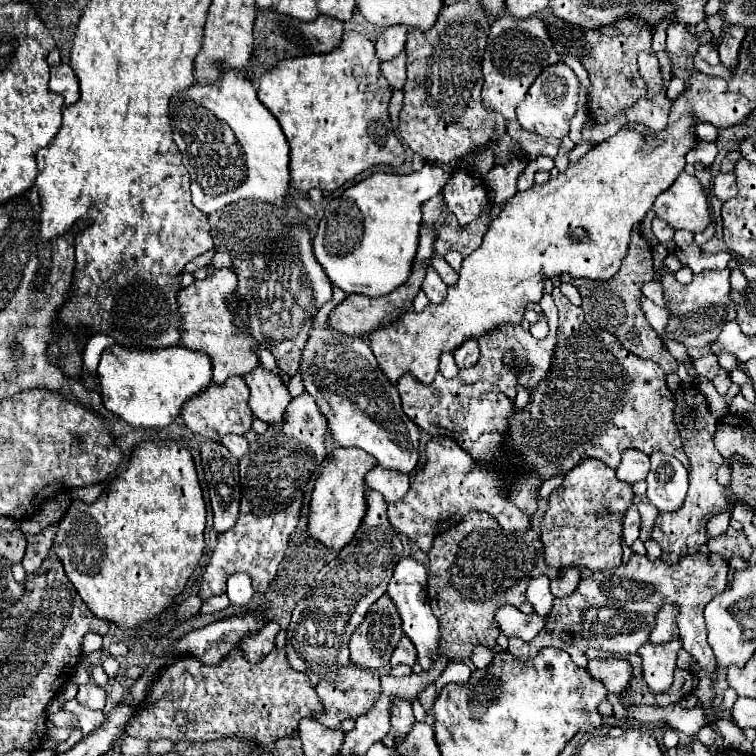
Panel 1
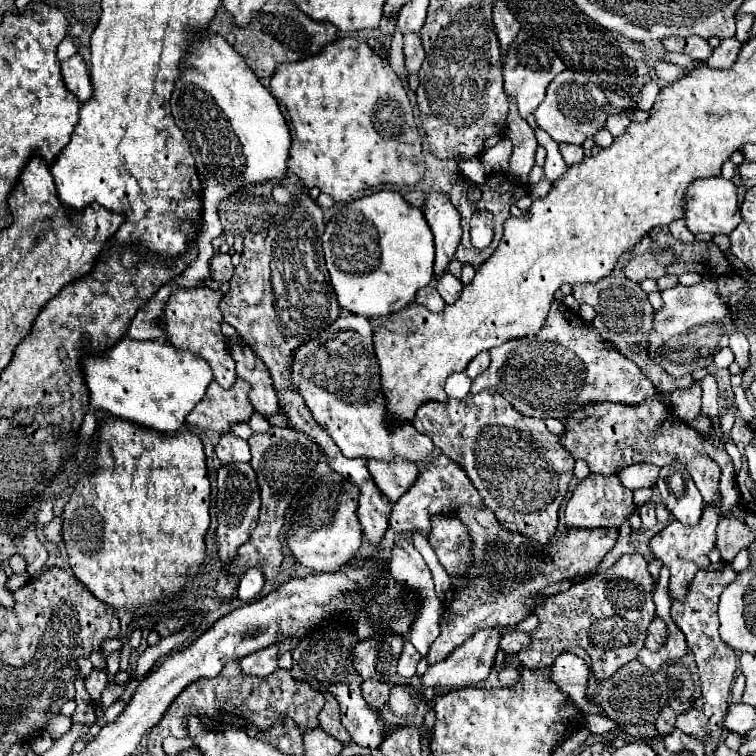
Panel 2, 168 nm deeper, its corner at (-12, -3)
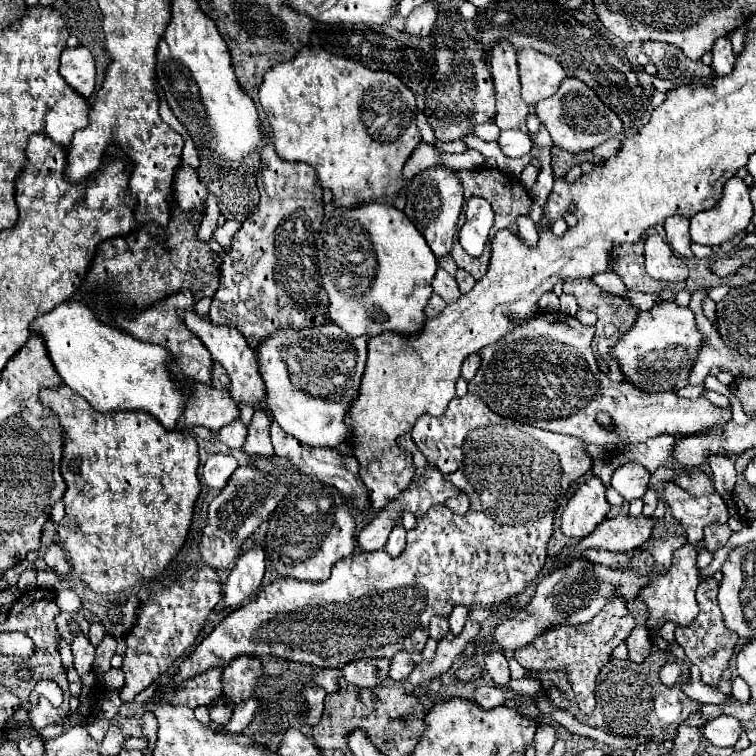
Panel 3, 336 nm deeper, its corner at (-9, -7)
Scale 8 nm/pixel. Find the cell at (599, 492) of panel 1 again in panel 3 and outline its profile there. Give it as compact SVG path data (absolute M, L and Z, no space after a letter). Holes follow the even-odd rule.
M591 478L579 486L561 514L561 530L567 538L585 538L609 516L611 504L605 498L605 486L599 478Z

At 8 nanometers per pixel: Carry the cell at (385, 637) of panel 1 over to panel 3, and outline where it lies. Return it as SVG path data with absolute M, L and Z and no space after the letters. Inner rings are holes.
M363 658L345 664L341 668L341 676L347 684L355 684L359 688L375 688L385 682L389 666L391 662L385 658Z

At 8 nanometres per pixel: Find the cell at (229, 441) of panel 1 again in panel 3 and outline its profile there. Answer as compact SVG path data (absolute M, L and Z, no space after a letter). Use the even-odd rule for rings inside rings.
M213 454L203 466L203 482L207 490L223 490L229 476L237 470L237 460L231 454Z

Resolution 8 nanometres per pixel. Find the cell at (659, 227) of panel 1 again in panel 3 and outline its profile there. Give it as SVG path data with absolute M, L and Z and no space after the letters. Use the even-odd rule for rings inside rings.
M673 216L665 220L665 232L667 232L667 242L669 246L685 256L685 258L693 258L691 250L689 250L689 220L681 218L681 216Z

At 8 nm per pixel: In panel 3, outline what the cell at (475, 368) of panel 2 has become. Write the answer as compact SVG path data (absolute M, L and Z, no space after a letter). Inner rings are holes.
M471 354L471 356L463 362L463 366L461 366L461 376L469 382L469 380L475 376L475 372L477 372L479 366L481 366L481 358L479 358L479 354Z

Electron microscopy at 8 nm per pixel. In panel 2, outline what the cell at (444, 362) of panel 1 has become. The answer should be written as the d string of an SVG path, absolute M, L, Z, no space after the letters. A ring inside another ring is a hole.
M454 372L452 376L448 376L448 380L446 380L446 394L450 396L450 398L466 398L468 396L468 392L470 392L470 378L468 378L468 374L464 374L464 372Z

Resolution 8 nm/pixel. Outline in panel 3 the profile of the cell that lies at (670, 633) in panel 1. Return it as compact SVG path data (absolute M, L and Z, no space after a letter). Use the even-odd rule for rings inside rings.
M635 626L633 632L629 634L629 638L625 640L625 644L629 650L629 660L633 660L633 662L643 662L653 650L651 636L645 626Z

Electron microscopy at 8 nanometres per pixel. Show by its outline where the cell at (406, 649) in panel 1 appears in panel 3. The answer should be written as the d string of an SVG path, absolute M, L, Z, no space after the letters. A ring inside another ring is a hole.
M401 652L401 654L395 654L391 658L391 670L389 670L389 676L395 680L395 682L403 682L411 672L413 672L415 664L411 662L411 654L407 652Z

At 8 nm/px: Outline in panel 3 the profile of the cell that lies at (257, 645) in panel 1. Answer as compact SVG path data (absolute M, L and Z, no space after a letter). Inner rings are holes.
M239 656L229 662L223 670L223 694L229 696L235 704L251 698L251 692L261 676L261 662L255 658Z

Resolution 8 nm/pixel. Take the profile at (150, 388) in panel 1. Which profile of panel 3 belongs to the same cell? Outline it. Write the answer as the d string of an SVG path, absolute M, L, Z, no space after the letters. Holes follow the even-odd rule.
M75 300L63 302L47 316L39 316L33 322L31 332L43 338L61 380L81 394L95 410L143 410L169 430L177 426L177 418L185 408L185 400L189 400L189 392L185 382L181 390L173 384L173 374L169 370L171 356L163 346L135 340L123 330L99 322L87 304Z

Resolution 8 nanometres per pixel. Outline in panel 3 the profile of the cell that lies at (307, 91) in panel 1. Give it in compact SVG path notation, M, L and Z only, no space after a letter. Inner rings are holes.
M303 48L293 60L281 62L265 74L259 86L259 102L267 114L277 154L287 162L311 164L323 180L323 188L333 192L337 206L353 208L381 196L393 196L405 186L401 170L419 146L421 134L415 124L415 94L391 72L373 72L323 48Z

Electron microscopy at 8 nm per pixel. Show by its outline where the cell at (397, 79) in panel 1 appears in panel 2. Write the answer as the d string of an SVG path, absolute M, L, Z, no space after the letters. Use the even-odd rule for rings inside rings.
M404 34L404 66L408 74L416 74L424 60L424 48L418 34Z

